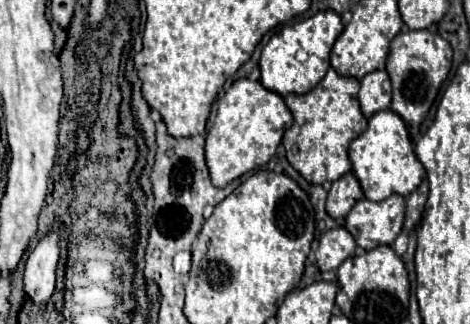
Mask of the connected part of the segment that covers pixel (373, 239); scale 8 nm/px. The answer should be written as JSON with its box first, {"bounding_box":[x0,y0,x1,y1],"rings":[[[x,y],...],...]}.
{"bounding_box":[345,195,405,251],"rings":[[[391,195],[385,201],[359,199],[345,219],[345,229],[353,235],[359,247],[365,251],[379,245],[393,245],[395,237],[403,229],[405,199]]]}

